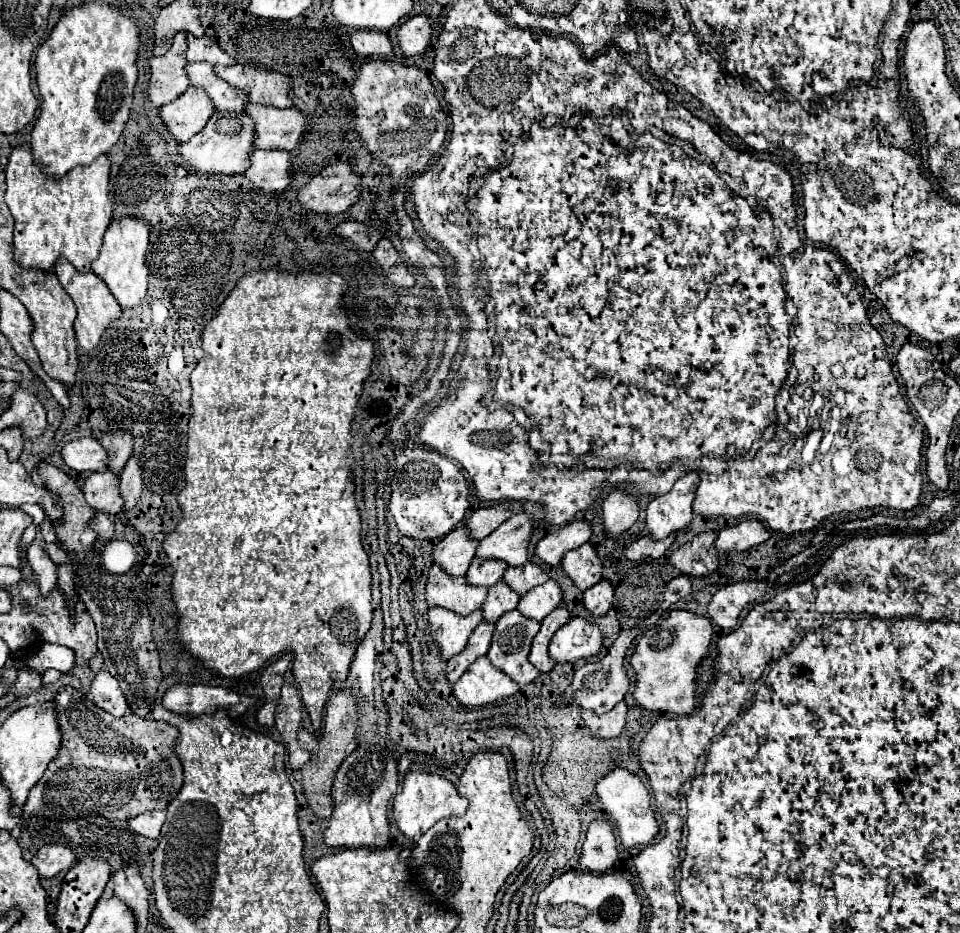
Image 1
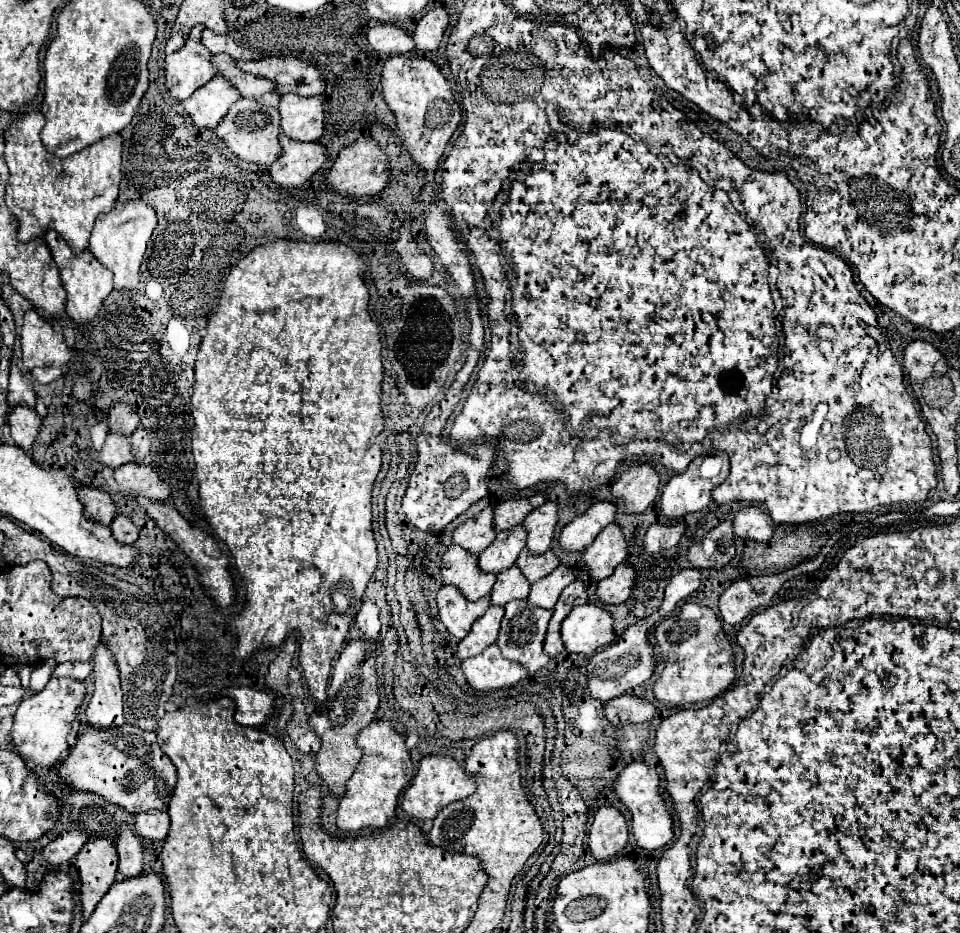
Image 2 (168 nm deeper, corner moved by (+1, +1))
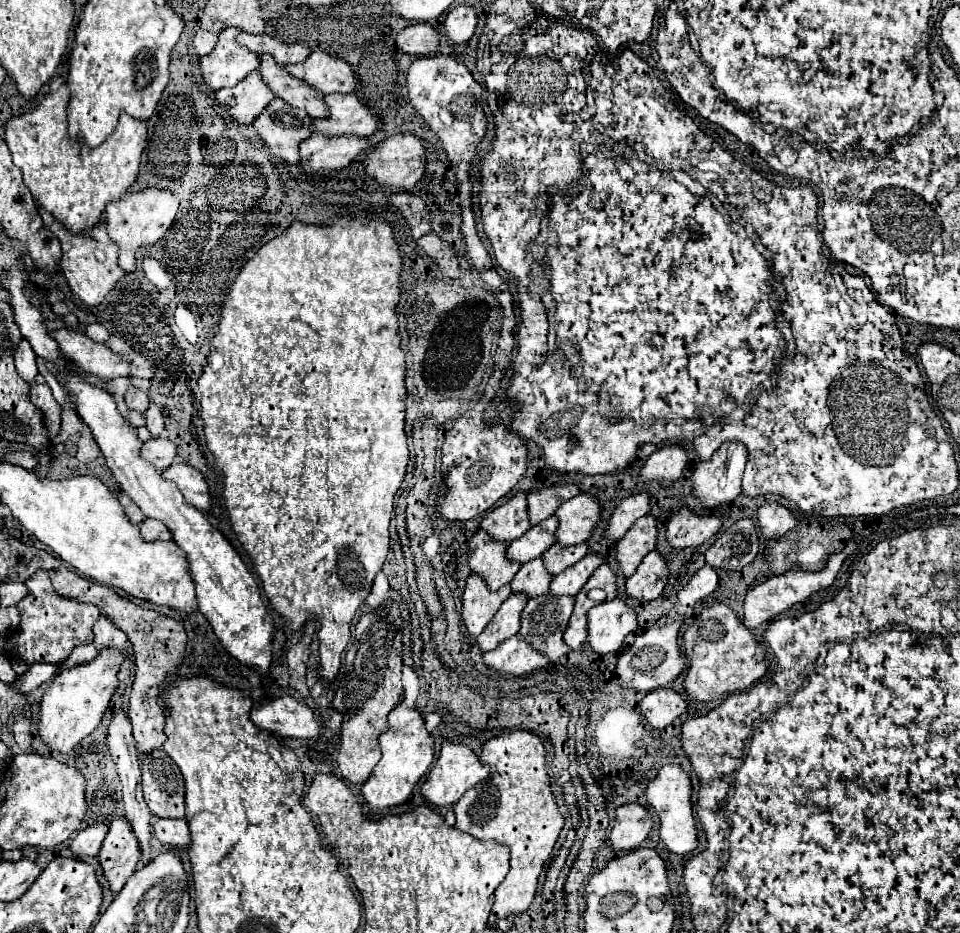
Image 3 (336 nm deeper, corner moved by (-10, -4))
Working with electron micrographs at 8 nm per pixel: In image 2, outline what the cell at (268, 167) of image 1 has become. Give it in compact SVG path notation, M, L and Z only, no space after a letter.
M280 136L282 154L272 164L270 176L280 186L302 186L328 160L328 150L318 142L296 142Z

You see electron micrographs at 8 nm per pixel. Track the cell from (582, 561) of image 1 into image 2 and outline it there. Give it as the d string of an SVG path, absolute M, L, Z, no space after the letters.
M608 524L598 538L584 550L584 564L596 580L608 578L628 556L628 540L618 524Z

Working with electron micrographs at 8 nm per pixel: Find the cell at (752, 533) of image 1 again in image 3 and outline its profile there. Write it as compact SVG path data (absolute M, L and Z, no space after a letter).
M767 503L757 509L759 527L765 539L777 539L783 537L789 529L797 525L797 519L789 509L785 509L779 503Z

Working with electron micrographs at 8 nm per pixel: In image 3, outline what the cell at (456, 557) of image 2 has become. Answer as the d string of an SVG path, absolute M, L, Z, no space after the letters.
M477 531L469 541L469 569L471 573L483 577L491 591L497 591L503 585L511 583L521 567L513 561L507 561L505 547L505 543L495 543L481 531Z

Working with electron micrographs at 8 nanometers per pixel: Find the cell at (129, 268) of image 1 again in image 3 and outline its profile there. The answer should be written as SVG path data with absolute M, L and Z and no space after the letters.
M145 189L139 193L127 193L123 199L109 203L105 211L107 235L119 247L119 267L129 275L137 271L137 257L143 249L157 243L165 231L173 225L179 201L173 193L161 189Z

